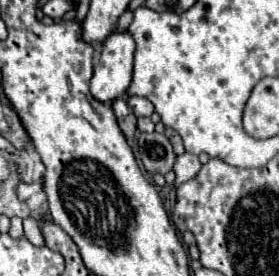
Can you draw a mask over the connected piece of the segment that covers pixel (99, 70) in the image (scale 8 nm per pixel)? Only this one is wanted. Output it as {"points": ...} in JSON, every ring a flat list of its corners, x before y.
{"points":[[114,31,104,39,90,79,90,93,98,101,112,103,124,95,132,81,132,53,134,39,128,31]]}

